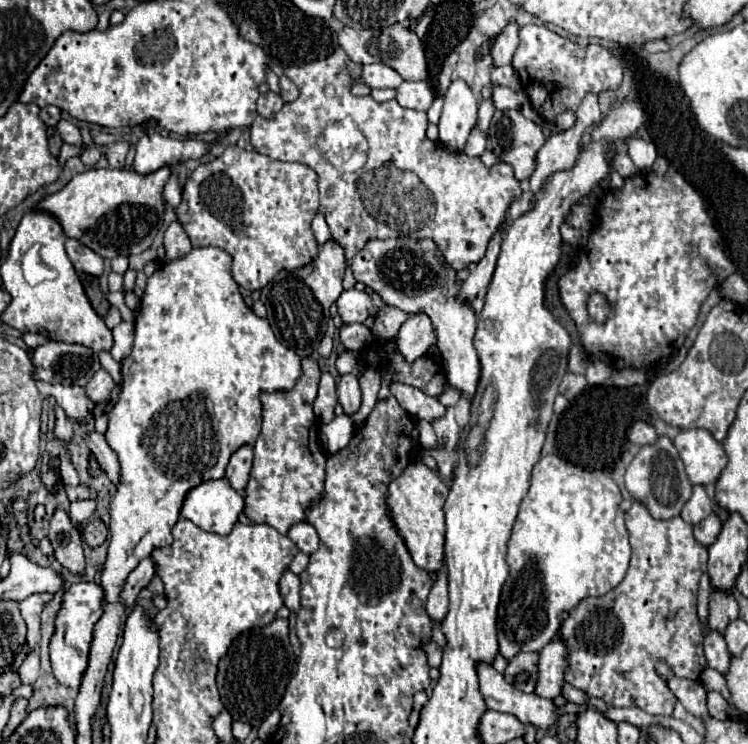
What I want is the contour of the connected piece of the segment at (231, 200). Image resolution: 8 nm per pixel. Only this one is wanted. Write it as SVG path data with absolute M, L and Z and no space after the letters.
M227 146L213 162L197 166L183 186L187 220L179 220L193 248L215 246L231 258L233 280L247 290L261 290L281 270L311 264L319 244L311 222L319 210L317 174L297 162L279 162L259 152Z

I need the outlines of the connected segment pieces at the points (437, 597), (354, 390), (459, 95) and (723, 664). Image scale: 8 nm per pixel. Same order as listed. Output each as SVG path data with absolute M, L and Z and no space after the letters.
M445 566L437 572L437 578L435 578L435 584L429 592L429 598L427 598L427 614L431 620L437 620L441 622L443 616L447 614L447 604L449 604L449 592L447 592L447 570Z
M345 374L337 382L337 394L339 394L339 404L343 406L345 414L351 416L359 410L361 406L361 389L358 377L353 374Z
M463 80L451 82L439 118L439 142L447 152L461 152L477 120L477 100Z
M709 632L705 636L705 656L707 656L709 668L715 668L723 676L727 674L727 668L731 664L731 654L729 654L727 644L725 644L725 638L721 634Z

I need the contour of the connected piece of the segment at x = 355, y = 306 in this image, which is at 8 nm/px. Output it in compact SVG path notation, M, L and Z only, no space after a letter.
M355 288L345 290L339 296L337 306L339 306L339 314L345 324L365 322L365 318L369 318L369 316L377 318L377 314L379 314L379 308L373 304L371 296L367 292L359 292Z

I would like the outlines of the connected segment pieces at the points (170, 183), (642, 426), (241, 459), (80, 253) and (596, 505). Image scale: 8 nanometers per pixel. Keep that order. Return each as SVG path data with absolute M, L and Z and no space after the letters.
M171 172L171 178L167 180L165 188L163 188L163 198L165 202L177 210L177 206L181 204L181 188L179 188L179 176L175 172Z
M635 422L635 424L631 426L631 430L629 430L629 440L631 440L633 444L639 444L639 446L655 444L657 438L659 438L659 436L657 436L655 428L653 428L651 424L647 424L647 422Z
M241 446L229 460L225 480L235 488L237 492L243 492L247 488L247 480L251 478L251 464L253 464L253 448Z
M71 238L65 242L65 250L77 272L85 272L91 276L103 274L103 258L97 256L93 250L85 248L83 244L79 244L77 240L71 240Z
M557 454L543 456L535 464L527 496L519 506L519 516L507 542L509 578L501 590L497 622L499 652L505 660L511 660L519 652L539 652L559 634L563 620L567 620L583 598L605 596L625 578L631 546L619 504L621 492L605 472L587 472L561 460Z

